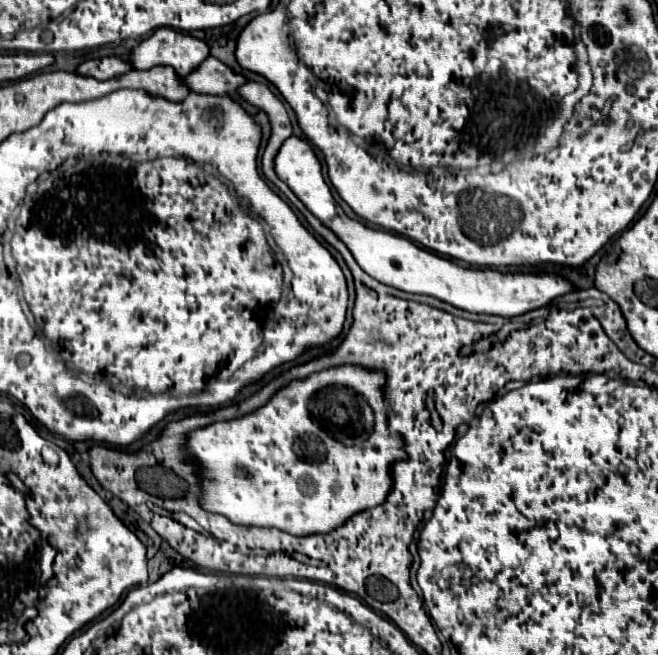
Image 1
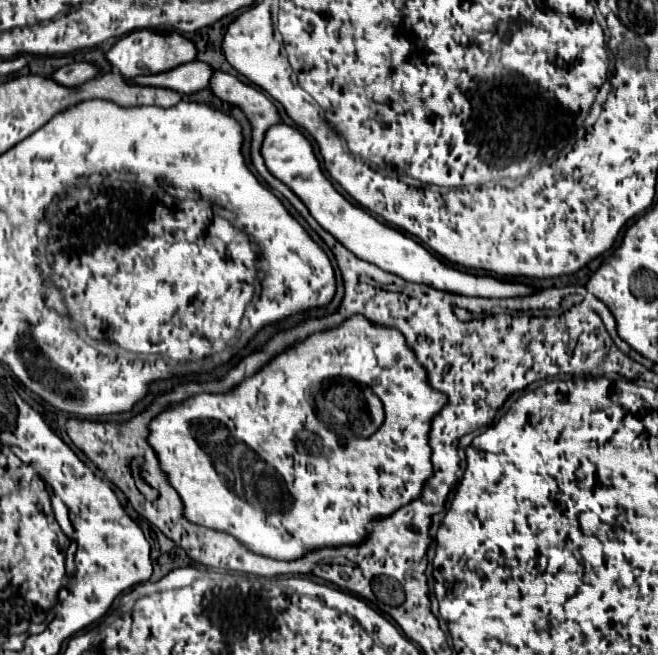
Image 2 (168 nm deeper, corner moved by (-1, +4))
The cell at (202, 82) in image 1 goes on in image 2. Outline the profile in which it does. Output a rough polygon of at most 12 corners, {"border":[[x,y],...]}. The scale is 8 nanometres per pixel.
{"border":[[193,60],[169,72],[129,82],[195,94],[211,84],[215,70]]}

